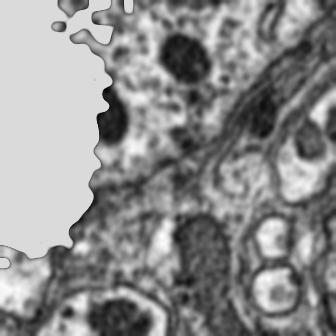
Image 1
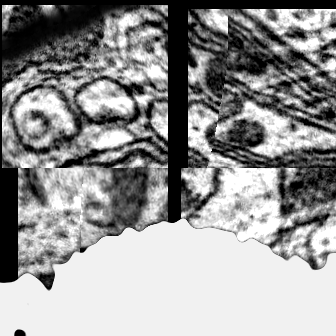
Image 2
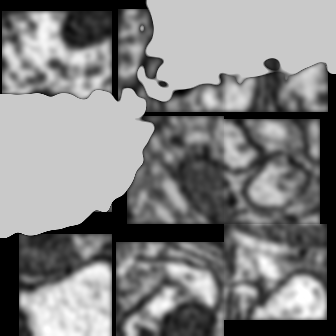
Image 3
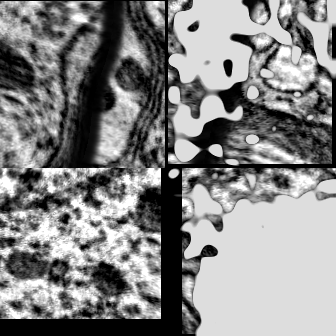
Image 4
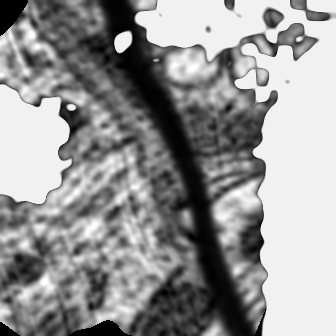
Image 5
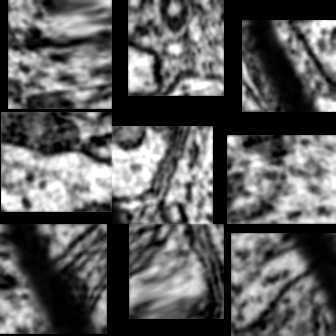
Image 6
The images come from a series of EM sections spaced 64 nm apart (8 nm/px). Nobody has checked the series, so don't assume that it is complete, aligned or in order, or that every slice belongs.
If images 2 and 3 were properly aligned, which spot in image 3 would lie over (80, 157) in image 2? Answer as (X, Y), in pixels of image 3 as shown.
(305, 148)

